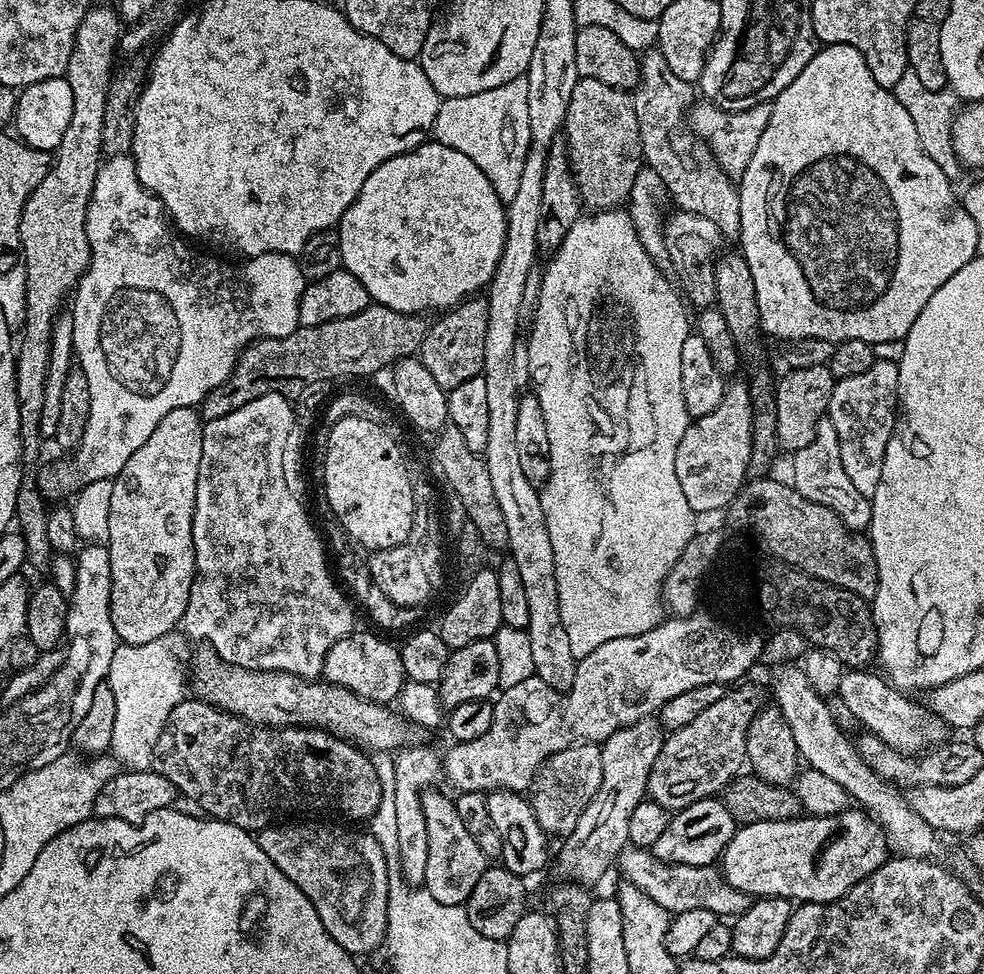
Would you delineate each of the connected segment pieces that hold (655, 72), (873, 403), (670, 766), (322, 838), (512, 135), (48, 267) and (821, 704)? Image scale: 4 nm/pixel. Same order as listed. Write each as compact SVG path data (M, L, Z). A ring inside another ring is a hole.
M653 46L640 56L640 83L634 89L632 105L638 114L643 163L658 172L665 183L667 195L680 207L677 209L699 218L705 225L713 224L724 236L736 238L740 235L740 190L737 181L720 168L716 155L708 149L708 145L686 127L686 117L694 103L692 91L694 92L693 85L687 84L685 80L678 78L678 74L674 74L674 70L670 70L659 47Z
M877 358L870 366L870 370L862 374L854 374L851 378L837 380L830 394L827 418L834 424L835 433L838 434L843 467L855 489L869 498L874 494L874 490L878 490L878 482L882 478L882 458L886 458L886 442L890 442L892 431L896 428L899 399L900 365L895 359L884 360L884 358Z
M748 683L725 691L724 696L702 710L694 722L665 735L661 753L654 759L653 768L649 771L647 799L663 808L679 810L723 793L741 775L746 764L744 740L748 727L766 704L763 690Z
M280 824L261 828L256 841L262 851L304 894L318 912L327 933L353 956L383 945L388 928L388 860L369 831L350 832L334 824Z
M519 78L478 94L441 99L438 118L432 127L435 143L466 154L496 189L516 188L522 163L522 94L527 90L527 79Z
M93 6L82 18L76 31L76 41L70 54L66 78L70 82L70 91L74 93L74 114L70 114L70 126L62 134L62 142L54 153L52 168L38 182L38 186L28 195L20 219L20 246L22 263L26 270L26 318L22 335L16 348L16 397L18 398L18 418L20 419L20 447L25 465L32 464L40 456L40 415L44 401L44 387L50 366L50 346L52 345L52 321L56 319L60 308L69 299L70 293L79 284L81 276L90 262L90 242L86 238L86 210L90 206L90 194L94 190L96 175L102 163L102 122L106 110L108 87L114 75L112 63L118 60L118 45L122 21L115 7L100 8Z
M794 662L775 665L772 669L774 700L784 720L788 722L798 755L805 765L833 779L848 792L849 797L862 807L876 821L887 838L889 849L899 856L934 858L938 852L939 835L935 829L922 821L908 804L907 797L891 783L878 777L876 772L865 764L857 745L846 733L832 714L827 699L818 695L801 665Z

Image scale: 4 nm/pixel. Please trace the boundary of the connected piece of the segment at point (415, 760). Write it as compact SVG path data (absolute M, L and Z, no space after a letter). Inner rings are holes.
M413 743L411 746L405 746L395 753L394 759L394 811L396 811L396 821L398 829L398 858L400 859L400 872L404 876L406 883L413 886L423 885L424 875L426 874L426 857L428 853L428 839L426 835L426 817L422 814L422 798L423 792L429 791L433 787L432 784L442 776L442 759L432 748L427 748L424 744Z

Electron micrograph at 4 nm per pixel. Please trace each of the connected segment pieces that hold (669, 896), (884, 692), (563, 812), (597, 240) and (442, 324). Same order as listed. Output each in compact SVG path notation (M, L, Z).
M628 846L618 857L619 868L627 883L638 886L638 890L642 890L642 894L654 898L654 902L658 902L658 906L665 908L669 914L685 912L686 910L710 910L717 918L735 918L741 916L754 903L753 897L746 895L734 886L730 886L730 882L724 880L721 869L710 864L706 866L671 864L670 862L662 862L647 848Z
M854 668L845 671L838 699L846 702L853 721L865 724L867 731L896 748L905 755L915 757L929 749L943 745L949 739L950 732L944 721L933 716L921 703L911 704L909 697L899 689L893 688L883 675L875 676L872 670Z
M575 744L566 750L558 750L536 772L530 789L530 799L534 818L538 818L538 826L549 837L565 838L574 830L578 818L589 805L598 786L602 783L602 754L600 744Z
M620 208L600 210L576 220L551 260L548 269L545 267L542 272L540 300L534 313L536 321L528 336L528 372L532 375L531 391L540 400L540 409L546 418L546 434L550 438L550 478L539 489L539 494L542 514L546 514L546 530L550 530L550 546L554 546L558 606L562 610L562 626L566 626L566 635L570 637L570 650L574 650L577 658L583 658L590 650L598 650L602 642L610 642L610 638L646 634L646 630L662 623L666 612L661 599L664 579L686 544L698 532L697 513L692 511L690 502L686 502L678 474L674 474L674 454L678 454L678 442L682 442L682 434L686 434L690 423L682 382L682 342L686 342L690 334L689 309L677 285L666 272L664 277L661 265L643 248L627 211Z
M477 294L437 316L440 317L428 325L426 338L420 343L418 358L426 370L430 370L434 382L447 390L484 371L488 302L483 295Z

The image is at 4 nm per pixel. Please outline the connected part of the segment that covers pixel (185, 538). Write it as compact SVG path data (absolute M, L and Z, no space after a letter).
M179 408L170 410L158 426L154 426L154 434L146 438L146 442L139 450L130 454L126 466L113 480L113 494L110 501L109 540L107 550L110 554L110 618L114 622L116 639L122 644L145 644L154 642L154 638L162 638L177 631L178 625L186 614L186 602L190 602L190 586L196 576L196 555L194 554L194 534L192 533L192 519L194 518L194 502L198 494L198 462L202 462L202 434L205 421L196 408Z

